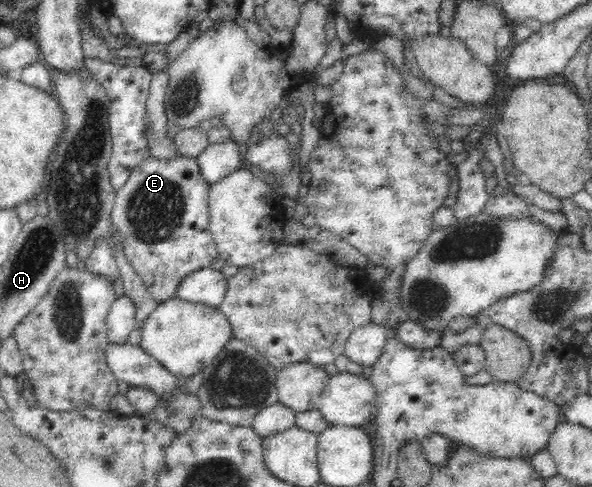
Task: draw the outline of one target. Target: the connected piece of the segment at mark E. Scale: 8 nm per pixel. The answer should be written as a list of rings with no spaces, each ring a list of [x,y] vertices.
[[[150,156],[138,164],[128,181],[115,193],[111,211],[112,227],[119,231],[123,250],[136,273],[144,280],[150,293],[159,302],[174,298],[176,285],[198,269],[209,267],[218,248],[208,231],[209,184],[200,176],[200,168],[195,158],[180,156],[171,160],[160,160]]]

